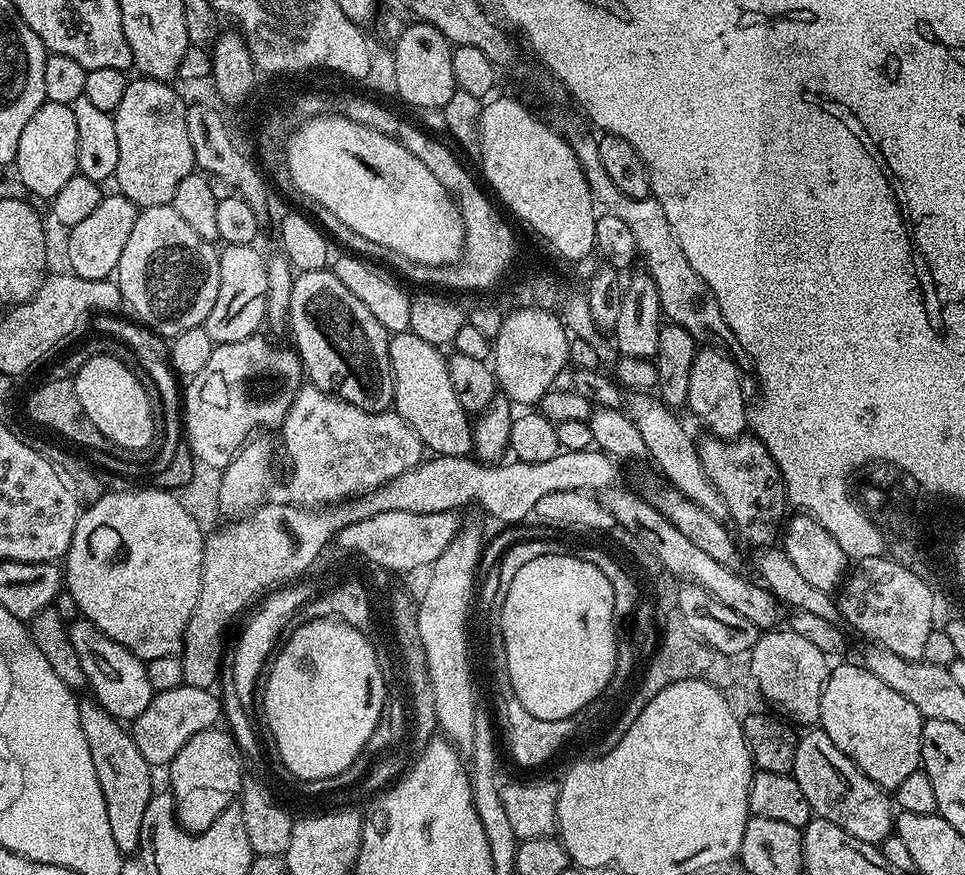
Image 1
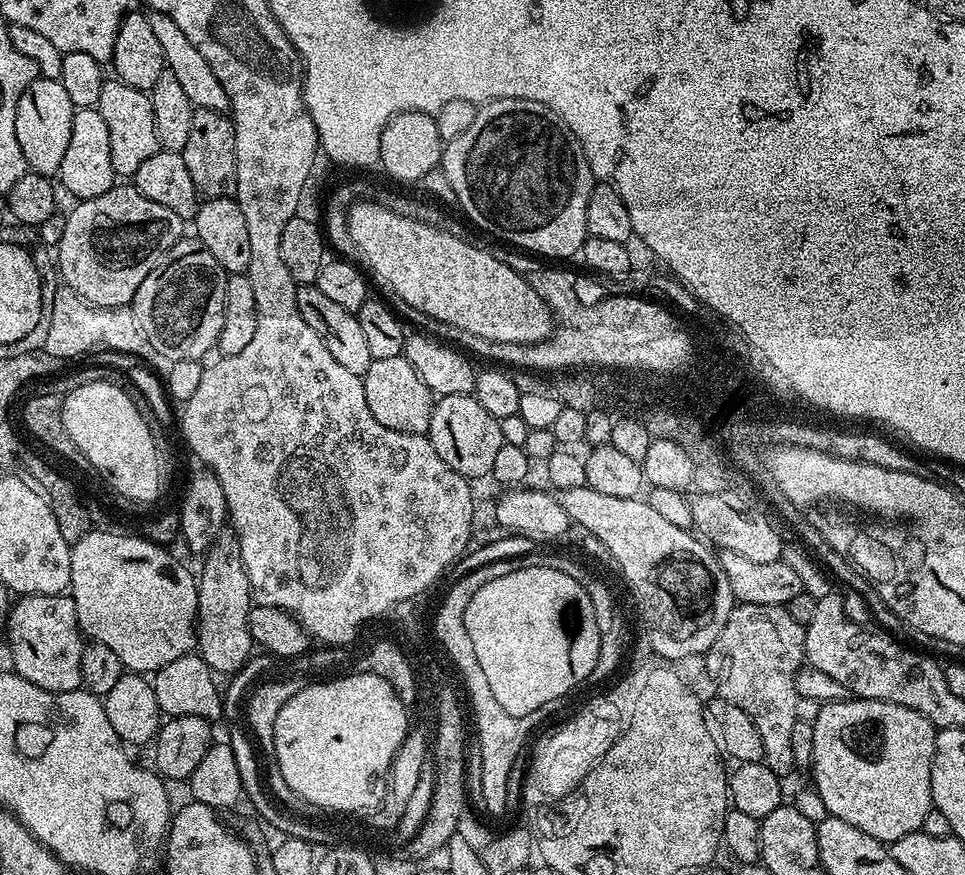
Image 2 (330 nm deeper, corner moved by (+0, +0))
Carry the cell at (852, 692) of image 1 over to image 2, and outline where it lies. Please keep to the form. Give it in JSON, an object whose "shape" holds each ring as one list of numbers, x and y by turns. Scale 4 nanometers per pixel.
{"shape":[[849,698,846,700,836,700,833,704,821,704,815,709,816,720,811,721,814,730,814,742,812,743,812,780,814,789,821,796,826,804,826,810,834,818,842,818,842,822,850,822,850,826,858,826,870,838,878,838,885,842,891,842,902,838,911,832,919,832,926,822,926,814,934,807,932,803,932,791,930,790,930,770,932,769,932,759,934,758,934,746,936,745,935,728,922,714,910,710,906,706,898,706,894,702,882,702,881,700,861,700,859,698]]}

